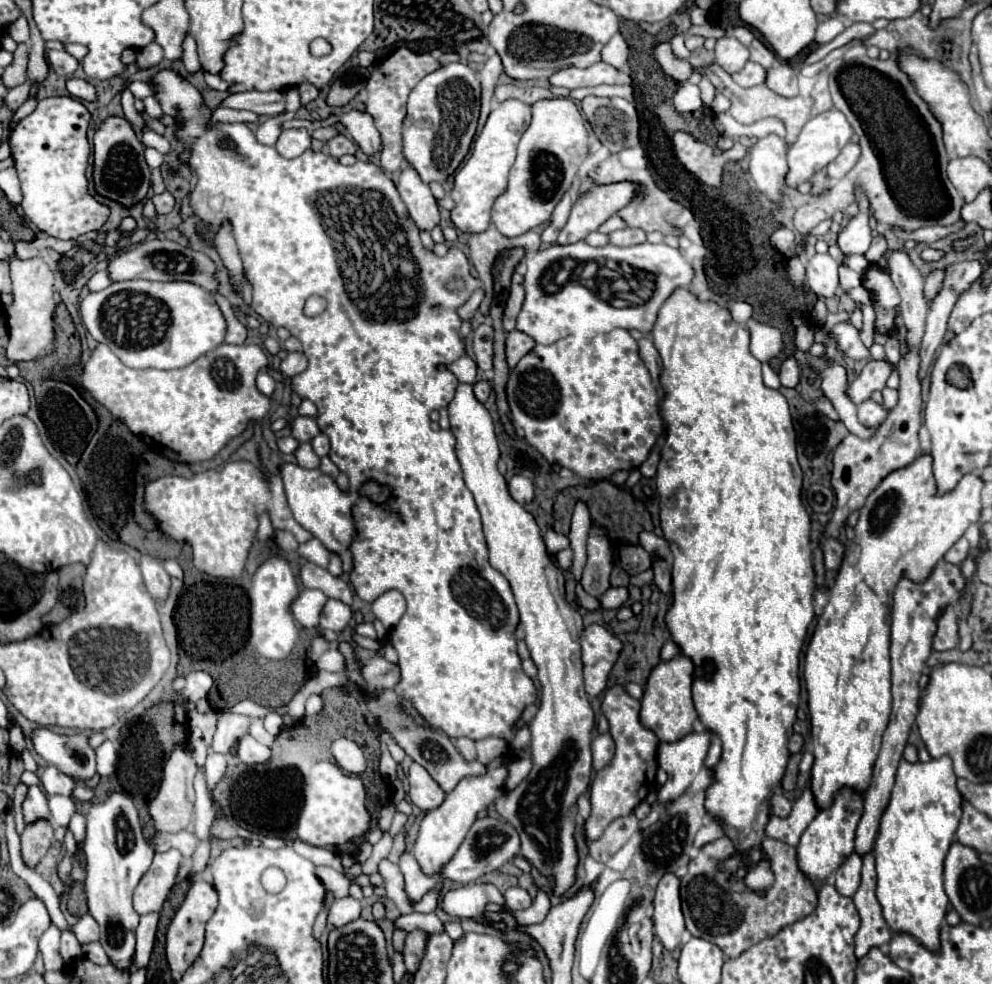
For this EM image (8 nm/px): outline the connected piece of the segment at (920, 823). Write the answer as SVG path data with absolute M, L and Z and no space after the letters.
M951 758L927 764L907 764L901 760L873 848L877 860L877 898L883 906L885 922L893 932L913 934L927 950L937 950L937 934L949 904L943 890L943 860L963 814L963 798L955 782Z

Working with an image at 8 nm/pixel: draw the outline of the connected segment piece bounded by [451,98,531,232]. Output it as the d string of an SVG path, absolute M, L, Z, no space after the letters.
M515 98L501 102L489 114L487 124L485 124L481 136L475 140L475 146L473 146L473 152L471 152L469 160L455 172L455 188L451 192L451 198L455 200L455 208L451 210L451 220L453 220L453 224L459 230L463 230L463 232L483 232L483 230L489 228L489 224L491 224L491 214L489 214L491 212L491 206L493 206L495 198L499 194L503 194L505 188L507 188L507 174L509 174L509 168L515 162L517 142L519 142L521 134L527 130L529 122L531 122L531 106L529 104L523 104L523 102L515 100Z

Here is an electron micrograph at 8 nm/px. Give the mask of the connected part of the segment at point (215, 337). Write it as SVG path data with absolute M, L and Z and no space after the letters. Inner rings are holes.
M129 280L129 282L113 282L101 292L91 292L81 302L81 320L87 332L101 344L107 344L113 354L129 368L159 368L173 370L183 368L217 348L225 338L225 318L213 300L213 294L201 290L201 286L193 286L193 282L149 282L149 280ZM165 306L169 310L169 324L165 330Z

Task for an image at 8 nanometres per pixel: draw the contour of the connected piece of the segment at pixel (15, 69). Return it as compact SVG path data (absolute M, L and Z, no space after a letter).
M19 44L13 54L13 62L1 74L1 80L7 88L15 88L27 80L27 46Z

